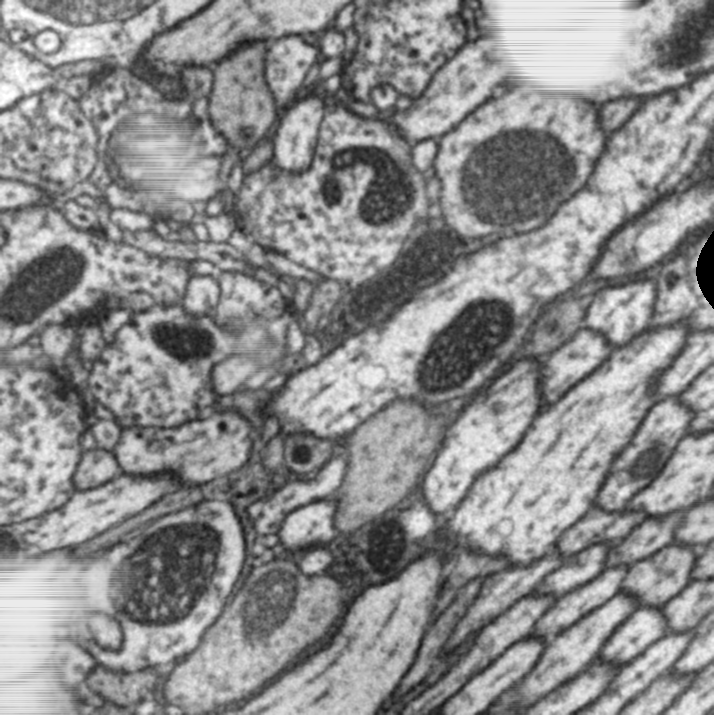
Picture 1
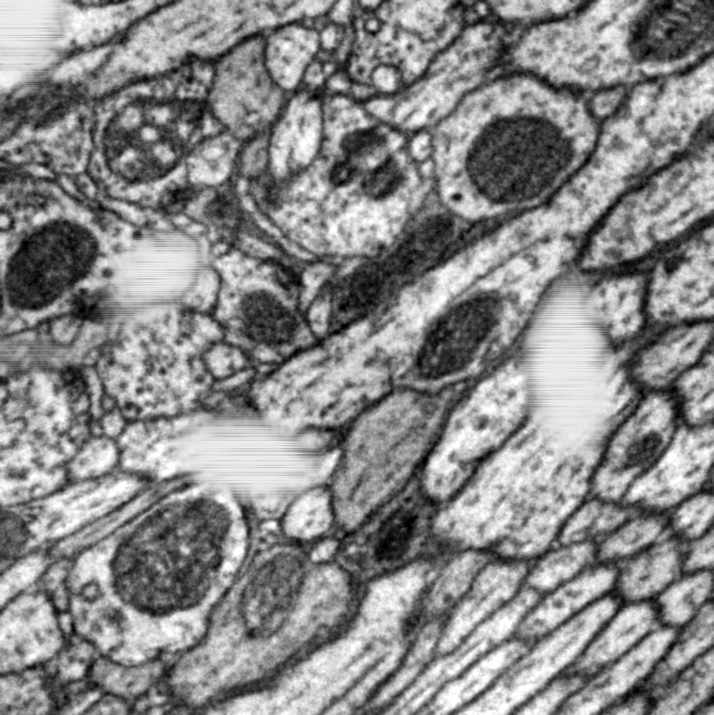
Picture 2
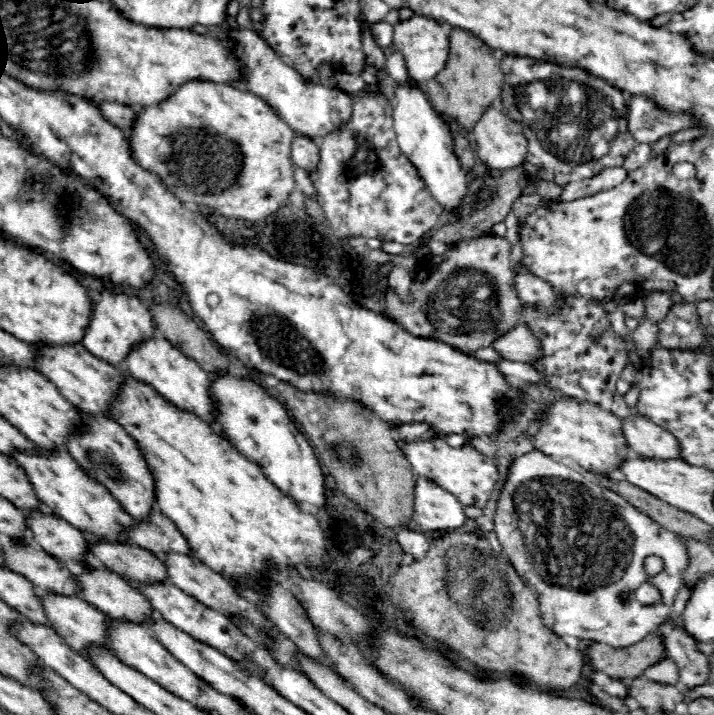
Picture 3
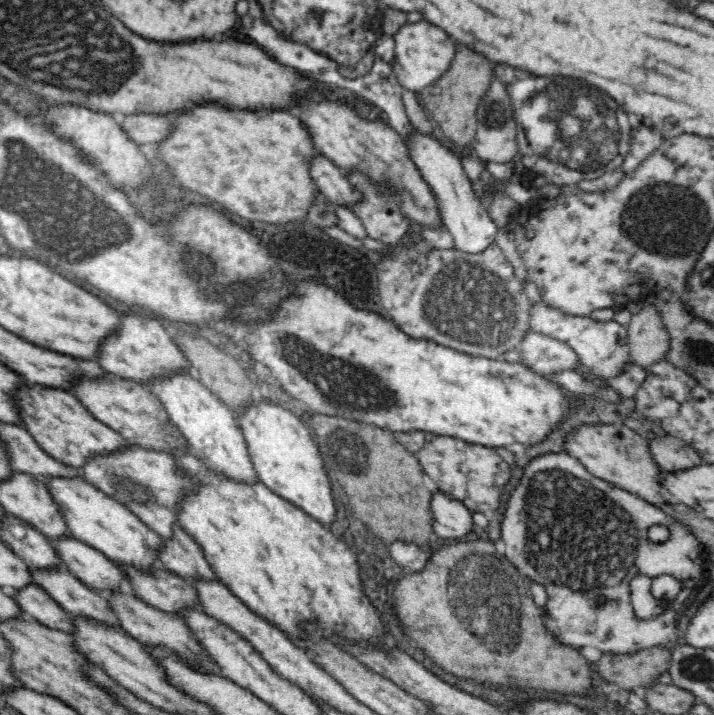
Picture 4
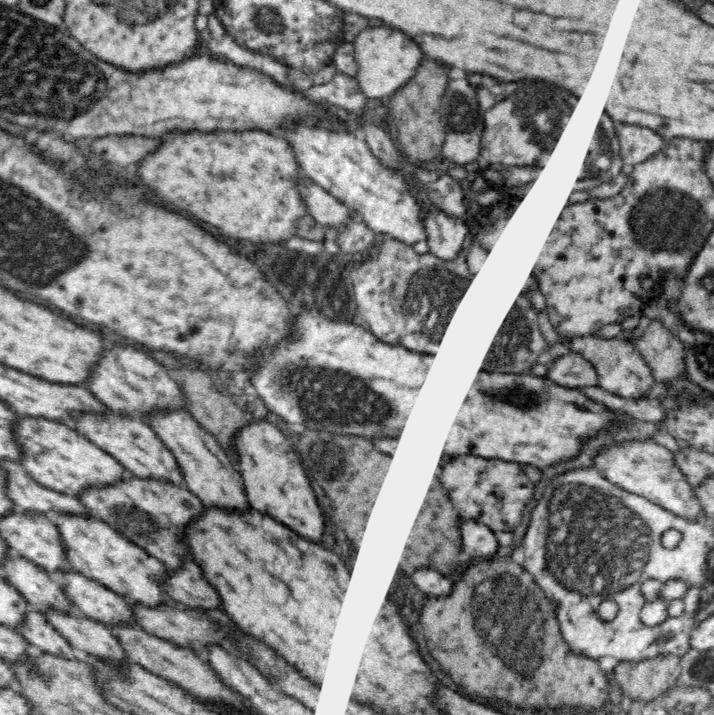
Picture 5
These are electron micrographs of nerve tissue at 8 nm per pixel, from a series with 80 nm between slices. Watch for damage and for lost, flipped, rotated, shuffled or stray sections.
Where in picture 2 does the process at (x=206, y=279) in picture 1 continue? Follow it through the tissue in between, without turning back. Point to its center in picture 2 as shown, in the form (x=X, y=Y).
(x=202, y=295)

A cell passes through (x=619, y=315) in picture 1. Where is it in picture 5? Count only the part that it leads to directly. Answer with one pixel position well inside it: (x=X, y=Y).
(x=128, y=381)

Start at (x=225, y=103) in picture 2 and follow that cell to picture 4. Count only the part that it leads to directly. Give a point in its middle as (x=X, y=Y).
(x=453, y=100)

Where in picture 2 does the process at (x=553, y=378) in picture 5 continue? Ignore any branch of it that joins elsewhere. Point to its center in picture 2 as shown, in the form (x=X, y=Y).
(x=223, y=360)

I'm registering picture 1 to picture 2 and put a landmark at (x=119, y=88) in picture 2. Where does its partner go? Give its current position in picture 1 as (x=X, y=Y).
(x=117, y=103)

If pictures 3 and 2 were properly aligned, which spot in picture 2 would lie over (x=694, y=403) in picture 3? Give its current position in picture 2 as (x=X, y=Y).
(x=39, y=432)

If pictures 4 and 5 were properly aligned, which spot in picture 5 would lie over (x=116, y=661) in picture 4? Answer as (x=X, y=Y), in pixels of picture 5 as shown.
(x=112, y=683)

